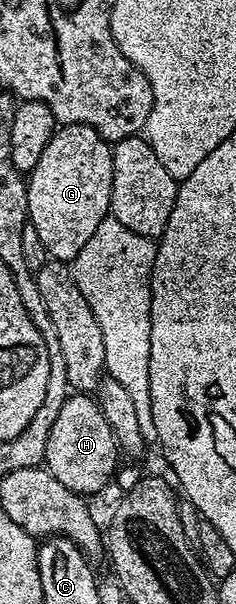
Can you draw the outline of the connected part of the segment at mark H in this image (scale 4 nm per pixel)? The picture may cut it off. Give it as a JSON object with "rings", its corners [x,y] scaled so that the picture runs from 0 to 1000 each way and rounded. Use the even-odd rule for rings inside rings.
{"rings":[[[360,651],[297,652],[233,690],[233,704],[216,704],[216,717],[199,717],[186,772],[225,785],[233,796],[284,803],[284,810],[335,821],[381,823],[458,803],[462,791],[496,780],[496,760],[496,732],[407,659]]]}

